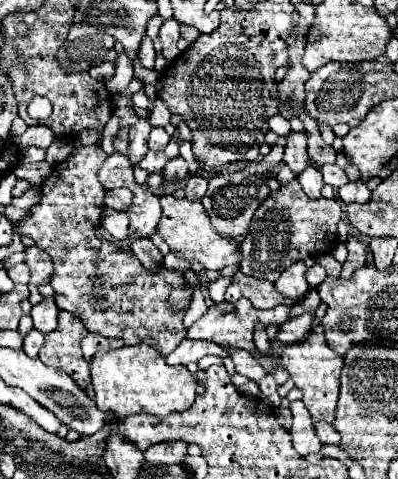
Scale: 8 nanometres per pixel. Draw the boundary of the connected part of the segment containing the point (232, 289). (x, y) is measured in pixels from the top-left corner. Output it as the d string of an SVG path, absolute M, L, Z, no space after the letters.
M237 272L233 276L231 286L225 292L225 300L227 302L235 302L239 298L247 298L251 300L251 304L255 308L275 308L279 304L291 304L291 300L283 298L271 282L267 280L259 280L259 278L251 278L245 276L243 272Z

